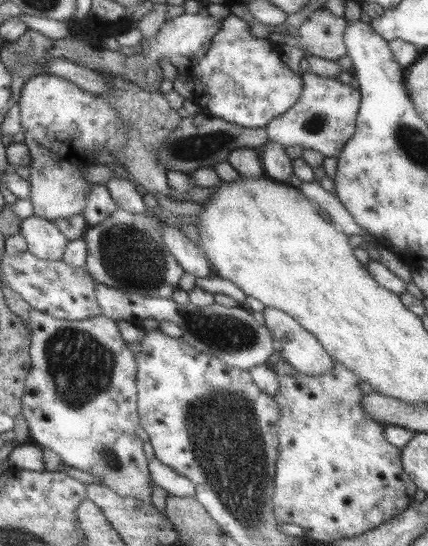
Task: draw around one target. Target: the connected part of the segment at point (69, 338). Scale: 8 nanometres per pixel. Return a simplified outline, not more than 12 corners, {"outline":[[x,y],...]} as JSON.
{"outline":[[28,313],[31,442],[150,505],[116,321]]}

